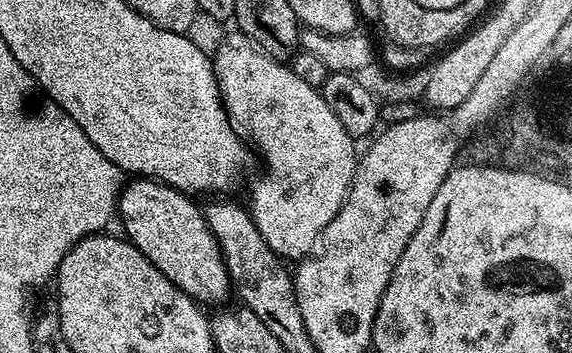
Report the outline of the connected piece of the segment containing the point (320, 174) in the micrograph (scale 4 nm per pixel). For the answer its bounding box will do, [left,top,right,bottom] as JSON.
[212,32,358,260]

